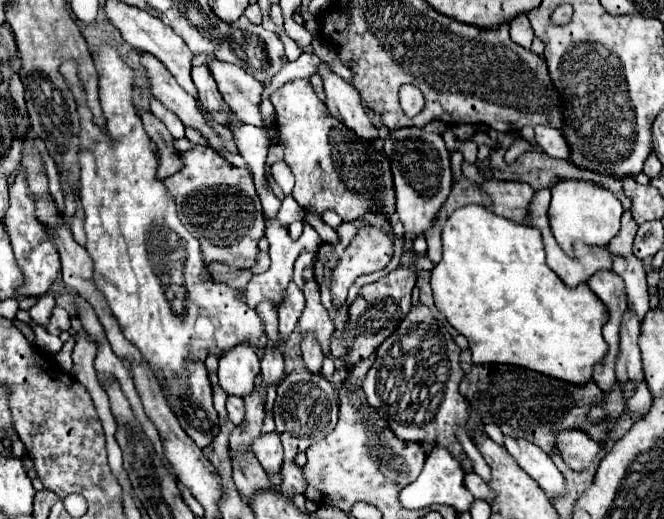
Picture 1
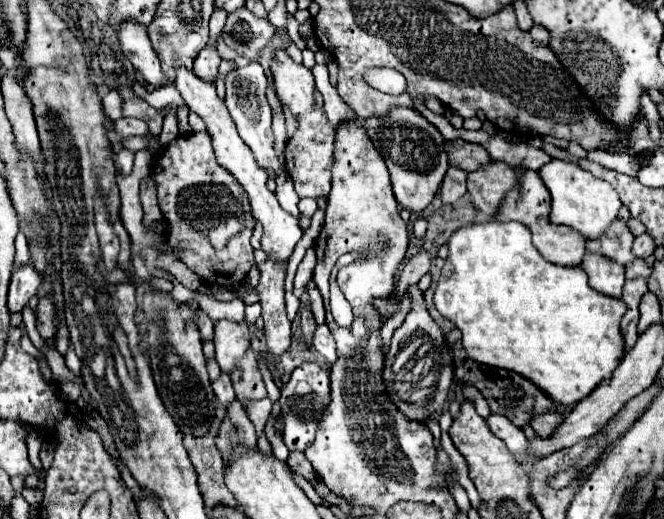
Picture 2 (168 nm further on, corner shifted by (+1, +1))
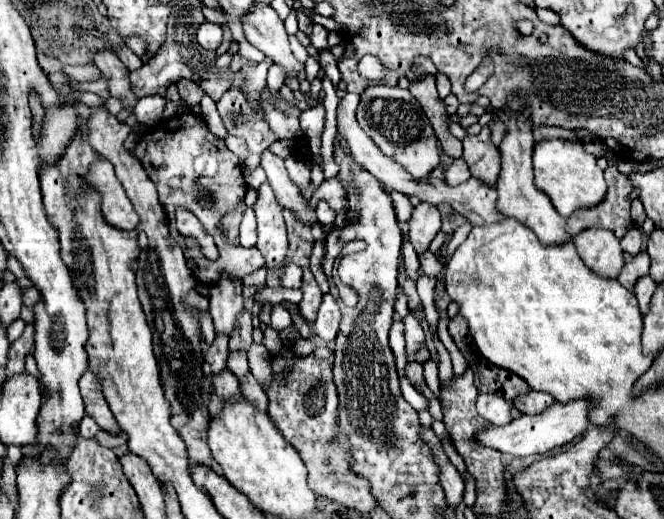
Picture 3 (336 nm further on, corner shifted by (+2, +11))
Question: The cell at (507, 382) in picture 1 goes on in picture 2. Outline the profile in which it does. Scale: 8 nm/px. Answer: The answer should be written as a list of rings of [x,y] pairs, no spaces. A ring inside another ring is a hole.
[[[456,341],[452,345],[452,353],[454,353],[454,367],[456,367],[456,377],[460,381],[460,385],[474,385],[482,395],[484,399],[488,401],[490,405],[490,411],[492,413],[500,413],[504,415],[506,419],[510,419],[516,427],[524,427],[528,425],[536,415],[544,415],[544,413],[568,413],[568,409],[562,409],[560,405],[556,405],[538,385],[534,385],[530,379],[514,373],[514,371],[508,371],[508,369],[498,369],[498,367],[490,367],[490,365],[480,365],[476,361],[472,361],[464,347],[460,345],[460,341]]]

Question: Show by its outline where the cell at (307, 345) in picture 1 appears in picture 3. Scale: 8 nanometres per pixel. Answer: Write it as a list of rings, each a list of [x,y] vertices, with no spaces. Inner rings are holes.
[[[309,267],[303,269],[301,291],[303,291],[303,301],[299,303],[299,311],[303,313],[303,317],[309,323],[313,323],[315,317],[317,317],[317,309],[319,309],[319,305],[323,301],[323,293],[321,293],[321,289],[319,289],[319,285],[317,285],[317,281],[315,281],[315,277],[313,277]]]

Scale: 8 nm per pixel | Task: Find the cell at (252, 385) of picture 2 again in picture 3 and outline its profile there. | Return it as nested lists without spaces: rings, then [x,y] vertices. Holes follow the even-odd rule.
[[[243,309],[237,317],[237,323],[235,323],[235,329],[233,333],[229,335],[229,349],[231,351],[247,351],[249,345],[253,343],[251,339],[251,331],[253,331],[253,323],[251,323],[251,313],[247,309]]]

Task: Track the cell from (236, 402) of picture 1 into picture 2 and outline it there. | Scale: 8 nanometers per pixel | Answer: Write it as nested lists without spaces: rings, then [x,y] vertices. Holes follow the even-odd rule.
[[[220,375],[214,383],[214,393],[218,397],[218,401],[224,405],[224,407],[230,407],[230,403],[236,399],[234,395],[234,387],[232,387],[232,381],[230,381],[230,375]]]

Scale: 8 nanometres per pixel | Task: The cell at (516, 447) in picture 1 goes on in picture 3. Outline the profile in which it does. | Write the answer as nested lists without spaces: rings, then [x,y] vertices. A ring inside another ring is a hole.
[[[481,393],[477,397],[477,411],[491,425],[507,425],[513,419],[511,417],[511,403],[507,403],[501,395]]]

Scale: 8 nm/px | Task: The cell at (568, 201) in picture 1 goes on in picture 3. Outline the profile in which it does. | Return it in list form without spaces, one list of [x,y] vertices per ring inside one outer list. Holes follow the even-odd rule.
[[[545,139],[539,141],[533,149],[533,169],[535,169],[535,187],[551,199],[559,215],[569,217],[575,209],[597,205],[605,193],[607,183],[603,171],[597,165],[597,159],[583,149],[581,141],[567,139]]]

